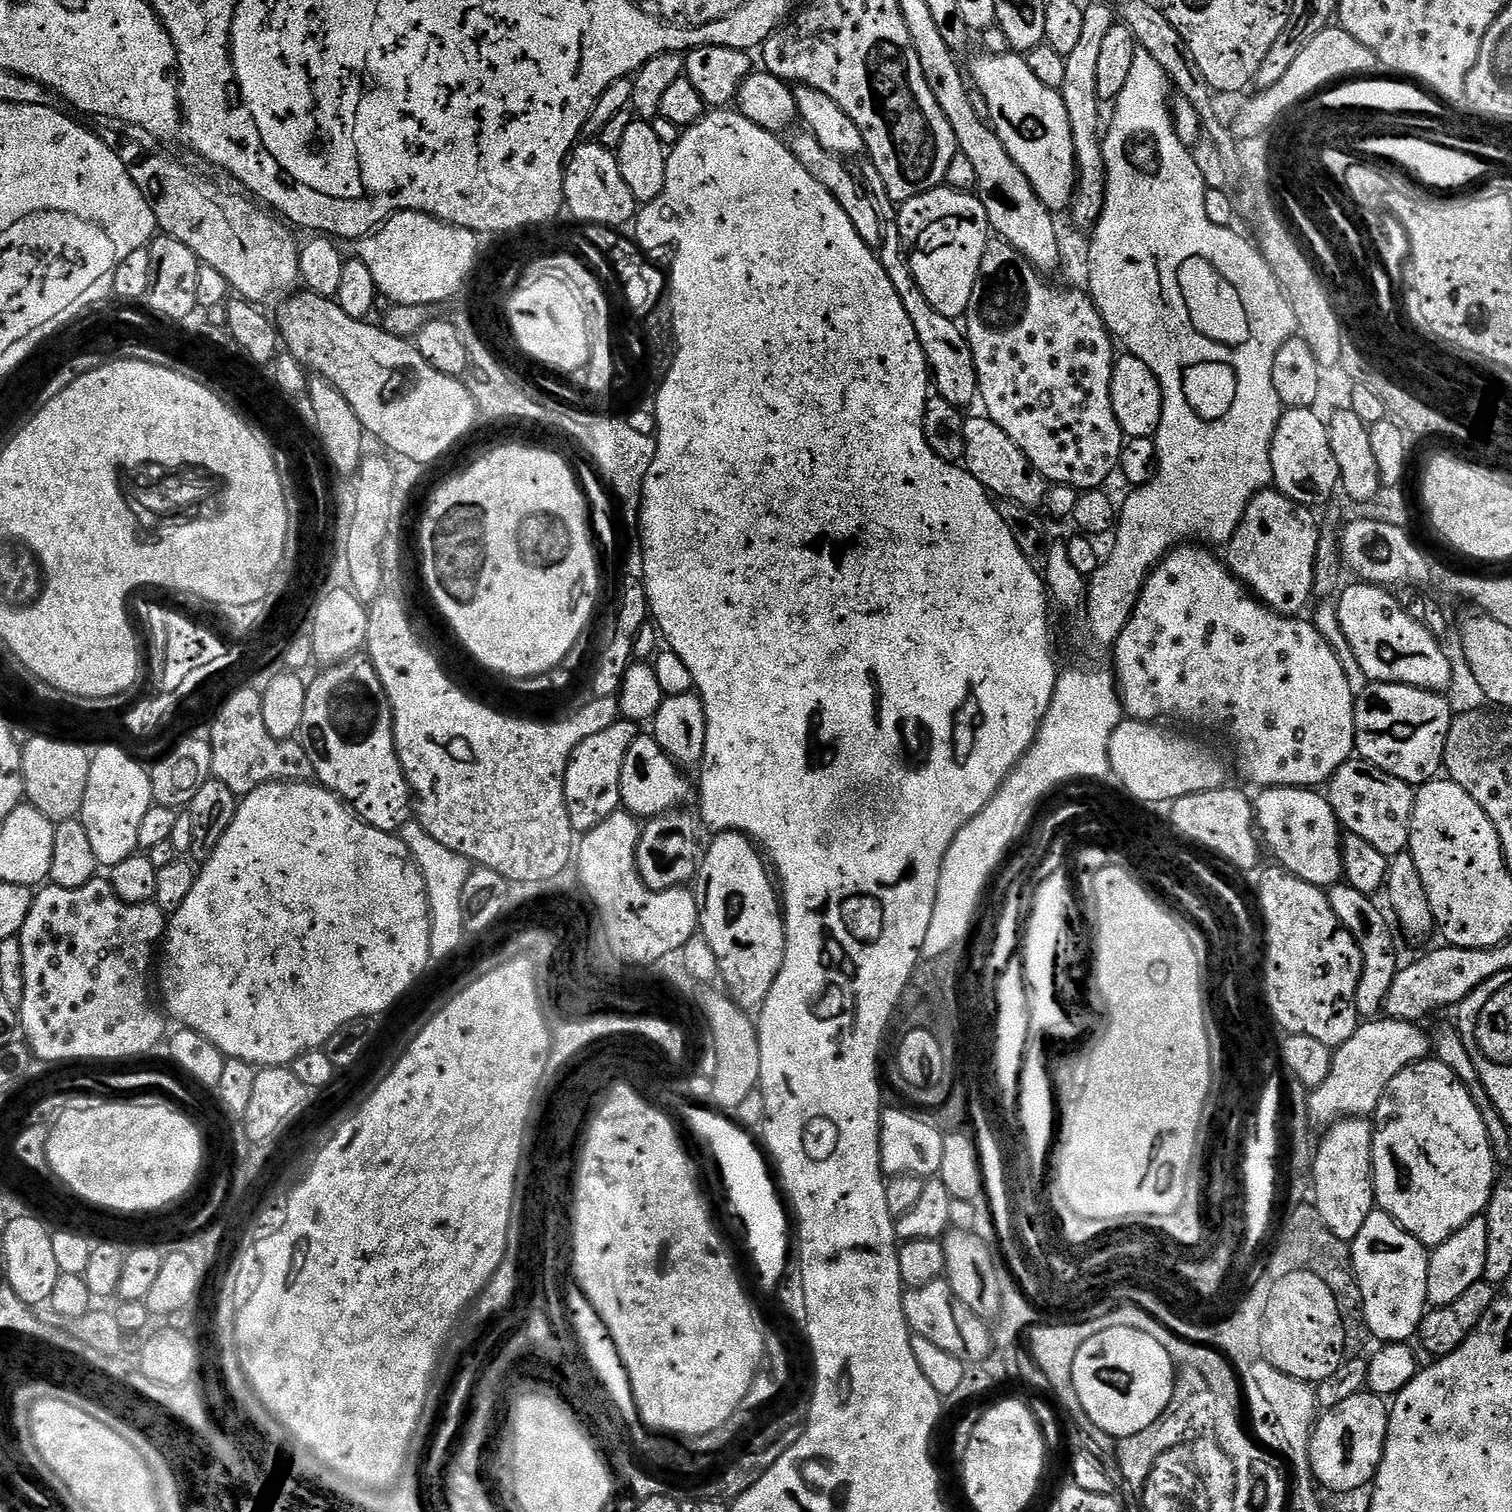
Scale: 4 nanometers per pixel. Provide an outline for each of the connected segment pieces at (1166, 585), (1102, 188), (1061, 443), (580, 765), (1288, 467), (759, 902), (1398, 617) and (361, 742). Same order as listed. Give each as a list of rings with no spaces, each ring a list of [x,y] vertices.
[[[1177,546],[1152,569],[1148,580],[1142,585],[1140,595],[1136,598],[1136,605],[1132,611],[1132,616],[1126,622],[1126,626],[1120,631],[1120,637],[1117,638],[1114,651],[1116,651],[1116,666],[1114,665],[1114,673],[1116,680],[1116,687],[1120,690],[1120,702],[1124,706],[1125,713],[1131,719],[1143,720],[1151,722],[1160,722],[1164,719],[1163,716],[1173,716],[1176,720],[1193,720],[1196,724],[1205,724],[1208,728],[1221,728],[1222,731],[1228,735],[1228,740],[1232,743],[1232,748],[1236,751],[1236,764],[1240,767],[1240,772],[1248,780],[1253,780],[1254,783],[1260,784],[1261,789],[1266,788],[1310,788],[1315,789],[1317,786],[1323,785],[1325,782],[1332,779],[1332,775],[1350,759],[1353,759],[1356,752],[1356,702],[1354,693],[1350,690],[1350,682],[1346,682],[1346,670],[1342,670],[1342,662],[1338,662],[1338,654],[1334,654],[1334,650],[1326,642],[1326,638],[1322,638],[1322,634],[1316,629],[1315,623],[1311,619],[1300,620],[1304,618],[1297,618],[1296,616],[1283,616],[1281,612],[1275,612],[1273,608],[1268,608],[1265,604],[1260,603],[1247,588],[1244,583],[1239,580],[1228,569],[1227,563],[1223,559],[1220,560],[1215,556],[1213,549],[1208,546]]]
[[[1111,3],[1110,5],[1092,4],[1084,8],[1082,34],[1074,51],[1064,58],[1066,74],[1062,86],[1058,89],[1062,102],[1066,106],[1066,114],[1070,117],[1070,134],[1074,138],[1076,155],[1076,192],[1072,196],[1070,213],[1072,212],[1073,222],[1085,230],[1096,227],[1106,198],[1108,179],[1104,165],[1102,120],[1100,124],[1102,101],[1096,91],[1098,90],[1098,57],[1102,51],[1102,42],[1106,39],[1107,32],[1116,23],[1118,23],[1118,17]]]
[[[993,239],[982,254],[974,294],[970,294],[970,306],[962,317],[976,367],[978,400],[984,403],[986,416],[1018,446],[1049,485],[1100,490],[1111,472],[1119,469],[1126,439],[1110,402],[1114,337],[1087,291],[1055,288],[1044,280],[1040,271],[1005,240]]]
[[[621,718],[606,726],[606,730],[590,734],[590,738],[586,738],[574,750],[564,779],[566,810],[570,814],[573,833],[583,834],[594,830],[598,822],[606,822],[606,818],[621,807],[622,762],[626,762],[626,750],[630,750],[637,735],[636,723]]]
[[[1290,408],[1280,413],[1270,446],[1272,484],[1275,491],[1299,504],[1324,506],[1340,485],[1337,459],[1331,449],[1329,425],[1319,411],[1311,408]]]
[[[724,831],[712,839],[694,879],[699,931],[714,951],[717,971],[729,989],[729,997],[750,1012],[763,1004],[785,960],[782,904],[766,870],[767,863],[747,833]]]
[[[1355,582],[1339,593],[1340,605],[1334,612],[1335,623],[1342,626],[1358,666],[1368,675],[1369,681],[1378,684],[1409,684],[1415,688],[1425,688],[1427,692],[1447,693],[1451,685],[1451,664],[1443,653],[1443,643],[1421,621],[1416,621],[1402,608],[1395,595],[1387,587],[1365,582]]]
[[[363,655],[349,656],[338,664],[327,665],[308,684],[306,710],[298,739],[304,745],[310,762],[314,762],[315,779],[335,792],[360,819],[383,832],[399,833],[414,812],[414,797],[396,753],[392,729],[392,707],[386,690],[374,670],[371,660]]]

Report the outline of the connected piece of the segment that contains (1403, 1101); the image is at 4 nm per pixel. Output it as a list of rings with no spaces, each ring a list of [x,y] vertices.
[[[1429,1058],[1403,1068],[1394,1077],[1375,1110],[1372,1129],[1372,1181],[1379,1211],[1390,1214],[1420,1244],[1436,1248],[1487,1209],[1498,1179],[1496,1167],[1480,1108],[1450,1066]]]

